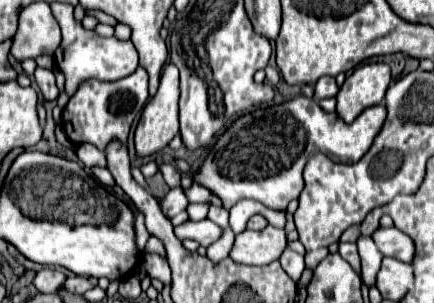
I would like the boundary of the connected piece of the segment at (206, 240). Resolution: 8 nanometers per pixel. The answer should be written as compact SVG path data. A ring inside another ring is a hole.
M209 218L199 220L199 222L189 220L189 222L175 228L175 236L177 238L193 238L201 246L207 248L209 244L213 244L221 236L221 228L217 224L213 224Z

